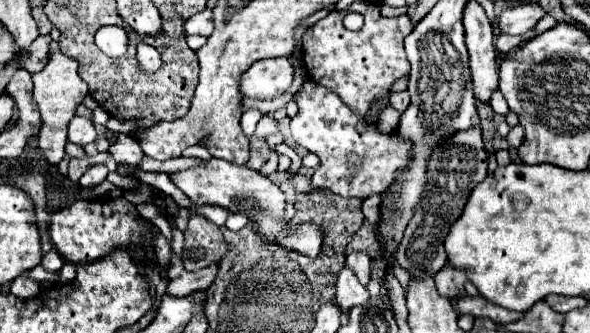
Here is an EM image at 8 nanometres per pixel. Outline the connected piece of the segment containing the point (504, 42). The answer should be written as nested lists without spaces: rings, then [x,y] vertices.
[[[528,30],[526,34],[518,34],[518,36],[500,34],[500,38],[498,38],[498,48],[500,48],[502,52],[508,52],[508,50],[512,50],[514,46],[518,46],[518,44],[522,44],[522,42],[526,42],[526,40],[534,38],[534,36],[536,36],[534,30]]]

